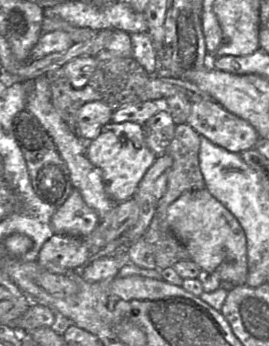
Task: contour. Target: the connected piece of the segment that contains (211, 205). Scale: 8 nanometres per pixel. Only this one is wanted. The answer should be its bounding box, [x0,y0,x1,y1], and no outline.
[167,188,248,285]

